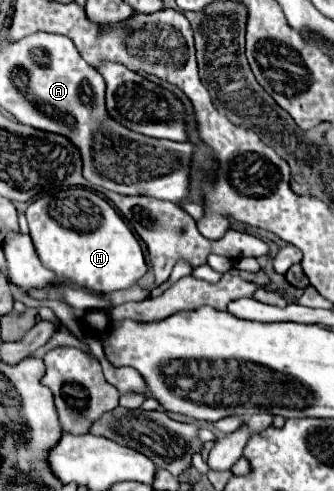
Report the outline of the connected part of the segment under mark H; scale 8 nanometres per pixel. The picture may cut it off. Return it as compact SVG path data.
M72 187L58 197L40 197L26 209L26 219L42 265L54 271L60 281L74 281L94 293L112 293L136 285L148 271L138 239L98 193Z

